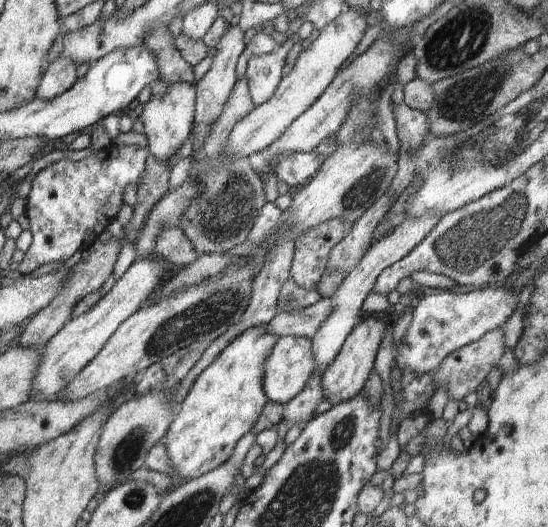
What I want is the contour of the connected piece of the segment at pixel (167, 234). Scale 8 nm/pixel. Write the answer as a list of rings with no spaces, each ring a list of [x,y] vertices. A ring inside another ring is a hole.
[[[164,227],[156,237],[154,249],[158,256],[172,267],[184,268],[192,265],[199,257],[192,243],[177,227]]]

